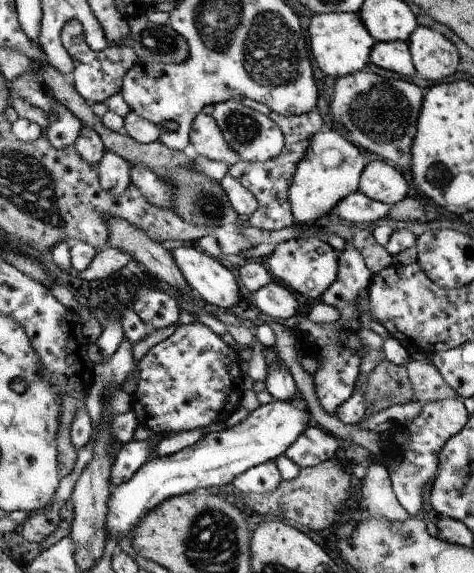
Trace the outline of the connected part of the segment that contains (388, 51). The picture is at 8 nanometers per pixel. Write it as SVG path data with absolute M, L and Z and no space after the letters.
M403 40L376 42L370 52L370 62L403 78L415 76L411 53Z

